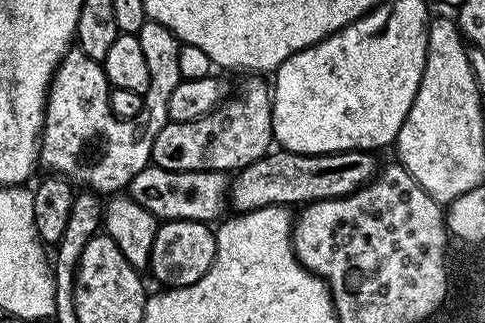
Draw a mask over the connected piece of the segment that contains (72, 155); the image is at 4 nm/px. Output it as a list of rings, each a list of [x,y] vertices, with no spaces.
[[[149,20],[139,29],[138,35],[145,65],[149,68],[149,88],[145,108],[135,119],[118,118],[112,112],[111,90],[102,65],[78,48],[68,49],[63,55],[47,92],[39,143],[42,169],[44,166],[52,175],[62,176],[76,187],[86,188],[100,196],[111,196],[127,188],[137,173],[151,162],[153,140],[169,121],[169,96],[173,96],[173,88],[177,88],[181,80],[177,68],[181,43],[175,34],[161,23]]]

